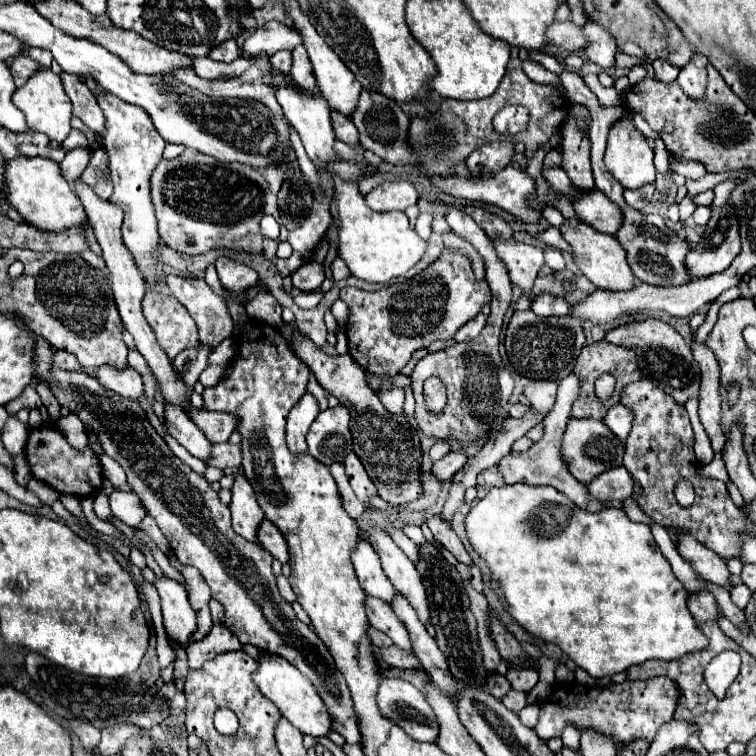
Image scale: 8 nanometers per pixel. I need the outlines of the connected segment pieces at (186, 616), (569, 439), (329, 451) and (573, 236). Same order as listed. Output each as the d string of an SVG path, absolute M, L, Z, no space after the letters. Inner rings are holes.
M156 579L156 589L162 599L162 615L168 637L180 647L186 647L198 627L186 589L174 579Z
M572 417L568 423L568 429L564 433L562 451L564 451L564 459L566 459L572 475L578 481L592 481L596 475L600 475L612 467L620 467L622 457L624 457L622 441L602 421L596 421L596 419L574 419Z
M344 405L320 411L306 437L308 453L324 465L344 461L344 455L352 451L352 435L348 423L350 409Z
M566 221L560 227L560 233L564 235L564 239L572 245L574 253L574 263L580 267L580 271L598 287L598 289L608 289L608 291L630 291L636 287L636 277L626 261L626 251L624 247L618 243L616 237L606 235L606 233L598 233L596 229L588 227L586 223L580 221Z

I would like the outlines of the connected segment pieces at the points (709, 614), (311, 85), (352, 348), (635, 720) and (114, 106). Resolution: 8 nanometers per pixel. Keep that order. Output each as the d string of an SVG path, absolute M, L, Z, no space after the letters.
M704 591L704 593L692 593L690 599L688 599L688 609L692 611L694 619L698 623L704 623L704 621L716 621L720 617L720 607L714 599L714 595L710 591Z
M304 45L296 47L292 51L294 55L294 63L292 63L292 71L290 71L290 77L306 91L316 91L316 79L312 75L312 63L310 63L310 57L304 49Z
M444 249L438 261L406 283L382 287L374 293L342 287L340 299L350 307L346 325L348 353L364 371L394 377L410 361L414 351L428 347L432 341L452 339L464 323L476 317L490 303L490 287L486 281L476 281L470 261L464 255Z
M668 677L636 681L626 679L624 683L610 683L606 687L580 687L578 681L564 683L556 685L546 699L538 701L540 717L534 731L542 741L550 741L552 737L560 737L564 725L570 723L576 729L590 729L600 735L606 735L614 739L614 743L620 747L626 747L642 737L652 741L658 727L674 717L678 695L678 685Z
M108 93L102 99L98 99L98 103L106 115L106 135L102 137L102 147L108 151L110 157L110 181L114 185L110 201L116 203L118 207L124 207L124 227L122 227L124 243L134 255L136 265L142 271L144 279L150 285L156 285L162 279L162 273L156 271L158 261L154 253L162 243L162 239L158 235L154 205L150 199L150 177L158 161L162 159L166 141L152 127L148 113L140 111L140 107L124 103L122 99L116 99L116 95Z

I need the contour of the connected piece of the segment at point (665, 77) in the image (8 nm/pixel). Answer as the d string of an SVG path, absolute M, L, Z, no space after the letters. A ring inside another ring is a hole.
M656 59L656 61L652 63L652 67L654 67L654 71L656 71L656 79L658 79L658 81L664 81L664 83L674 81L674 79L678 77L678 73L680 73L680 69L678 69L676 65L672 65L672 63L668 63L668 61L662 61L662 59Z

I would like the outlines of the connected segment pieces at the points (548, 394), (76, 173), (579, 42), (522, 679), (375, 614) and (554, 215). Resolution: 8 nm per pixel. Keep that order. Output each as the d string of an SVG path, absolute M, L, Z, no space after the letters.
M530 381L524 387L524 397L540 415L548 415L548 411L552 409L552 403L556 401L556 383L554 381Z
M76 147L66 153L64 161L60 163L60 169L62 175L68 179L68 183L72 183L72 179L78 179L82 175L86 165L90 163L90 153L92 153L90 147Z
M572 21L554 23L548 29L548 39L552 39L552 45L560 45L570 53L580 53L588 45L588 39L582 33L582 27L574 25Z
M508 667L506 679L516 691L532 691L538 683L538 671L534 667Z
M366 597L366 611L368 611L368 619L370 625L374 629L384 631L386 635L390 635L390 639L394 641L394 645L398 645L404 651L412 651L412 641L410 641L410 633L406 629L406 625L396 617L396 613L392 611L390 605L386 605L382 599L376 597Z
M554 207L545 208L542 216L554 227L559 228L565 222L565 218L561 212Z

